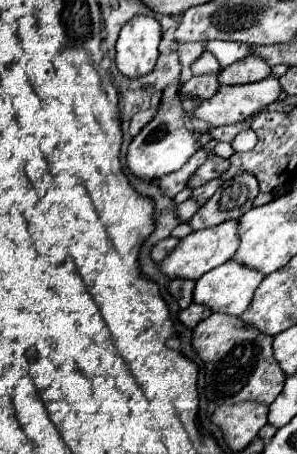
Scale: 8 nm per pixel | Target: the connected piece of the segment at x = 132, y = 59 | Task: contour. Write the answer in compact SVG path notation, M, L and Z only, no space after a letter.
M133 16L119 32L117 40L117 68L129 76L139 78L153 70L159 56L161 24L153 16Z

